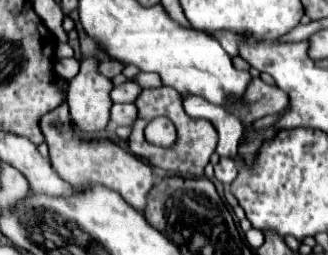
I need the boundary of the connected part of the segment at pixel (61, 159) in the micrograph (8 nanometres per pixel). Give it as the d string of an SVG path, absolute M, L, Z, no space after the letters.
M64 100L56 110L42 116L42 122L40 122L44 140L48 142L48 148L50 148L50 162L54 166L54 170L68 184L72 184L78 192L86 192L90 186L96 186L96 184L106 186L106 188L118 192L132 208L144 212L148 194L156 184L152 168L110 140L92 140L92 142L80 140L80 136L72 128L68 109L69 106Z

